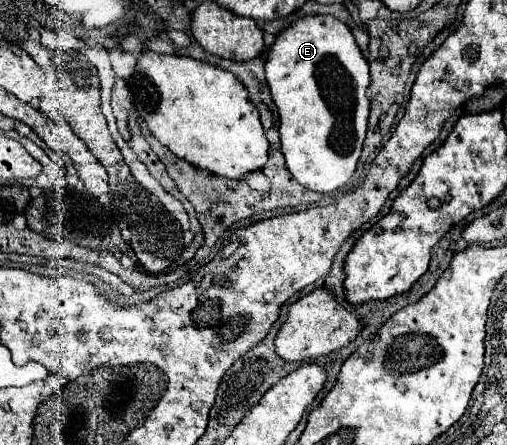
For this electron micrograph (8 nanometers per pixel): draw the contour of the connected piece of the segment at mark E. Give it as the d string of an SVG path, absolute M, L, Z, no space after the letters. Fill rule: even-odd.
M303 16L283 30L269 50L265 64L267 84L271 88L273 102L281 120L281 146L287 160L287 168L293 178L315 192L327 194L345 186L361 156L361 146L367 132L369 118L369 64L363 58L347 24L333 16Z

